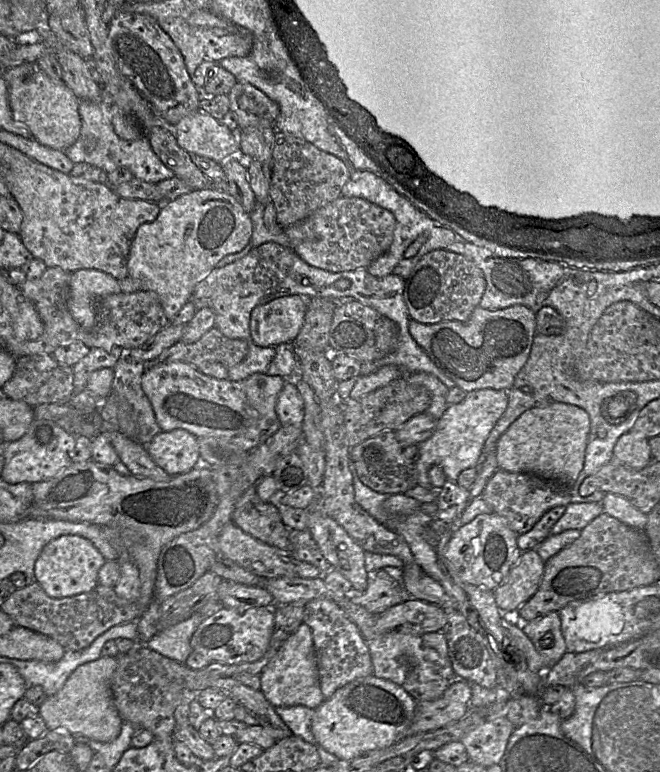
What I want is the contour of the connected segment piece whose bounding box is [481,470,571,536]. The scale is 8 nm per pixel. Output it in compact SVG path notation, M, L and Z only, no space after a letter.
M497 470L488 480L481 498L494 513L505 519L508 528L517 536L530 531L550 509L566 507L571 503L571 494L567 487L555 485L534 474L504 470Z

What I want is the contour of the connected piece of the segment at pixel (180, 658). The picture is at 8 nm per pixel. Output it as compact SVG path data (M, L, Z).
M222 603L205 606L188 620L157 632L146 643L146 646L165 657L184 664L188 656L193 652L190 641L198 626L223 607Z

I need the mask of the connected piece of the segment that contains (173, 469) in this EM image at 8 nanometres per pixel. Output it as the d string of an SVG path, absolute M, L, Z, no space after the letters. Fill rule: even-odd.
M185 429L160 431L144 446L155 463L171 476L189 472L201 462L198 438Z

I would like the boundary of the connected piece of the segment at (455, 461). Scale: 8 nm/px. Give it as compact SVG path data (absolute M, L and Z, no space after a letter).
M482 389L466 394L458 404L449 405L437 420L433 435L418 444L420 457L416 462L418 485L439 494L440 489L431 485L428 471L432 466L443 469L446 480L456 482L460 473L469 468L480 466L480 457L486 440L503 416L508 406L508 394L505 390Z

